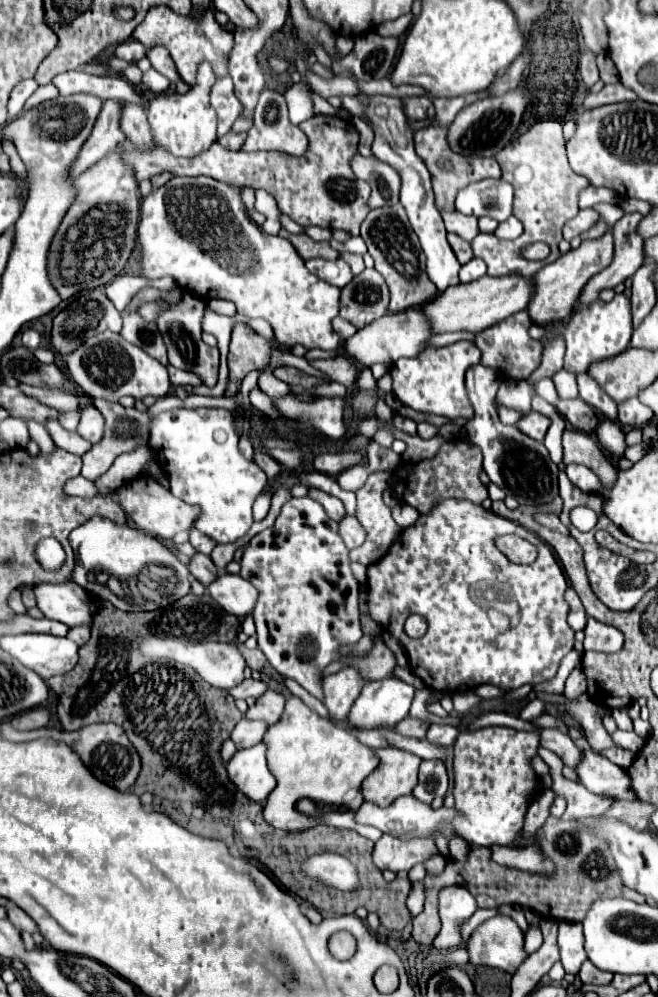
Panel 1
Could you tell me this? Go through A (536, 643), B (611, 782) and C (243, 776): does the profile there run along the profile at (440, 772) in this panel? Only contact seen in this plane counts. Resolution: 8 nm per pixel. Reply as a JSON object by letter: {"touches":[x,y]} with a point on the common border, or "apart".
{"A":"apart","B":"apart","C":"apart"}

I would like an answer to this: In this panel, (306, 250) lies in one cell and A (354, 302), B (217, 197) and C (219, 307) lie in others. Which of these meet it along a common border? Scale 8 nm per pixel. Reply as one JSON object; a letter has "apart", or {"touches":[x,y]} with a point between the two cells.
{"A":"apart","B":{"touches":[294,247]},"C":"apart"}

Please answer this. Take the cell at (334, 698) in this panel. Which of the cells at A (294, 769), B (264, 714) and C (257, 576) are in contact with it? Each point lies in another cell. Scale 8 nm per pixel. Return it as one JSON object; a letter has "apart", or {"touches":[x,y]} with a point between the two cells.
{"A":{"touches":[334,723]},"B":"apart","C":{"touches":[321,688]}}

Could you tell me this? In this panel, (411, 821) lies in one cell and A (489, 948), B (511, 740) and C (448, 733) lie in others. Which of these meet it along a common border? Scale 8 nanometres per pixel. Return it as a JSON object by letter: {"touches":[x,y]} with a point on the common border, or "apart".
{"A":"apart","B":{"touches":[454,820]},"C":"apart"}

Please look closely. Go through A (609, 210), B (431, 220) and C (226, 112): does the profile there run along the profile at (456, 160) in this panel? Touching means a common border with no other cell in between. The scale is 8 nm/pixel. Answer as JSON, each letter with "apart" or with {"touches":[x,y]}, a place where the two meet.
{"A":"apart","B":{"touches":[427,171]},"C":"apart"}

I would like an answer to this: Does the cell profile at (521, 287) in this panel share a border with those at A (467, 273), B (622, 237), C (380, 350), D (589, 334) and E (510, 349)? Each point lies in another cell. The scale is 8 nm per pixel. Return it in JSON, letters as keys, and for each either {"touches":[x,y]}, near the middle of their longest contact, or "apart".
{"A":{"touches":[473,280]},"B":"apart","C":{"touches":[426,320]},"D":"apart","E":{"touches":[501,320]}}

